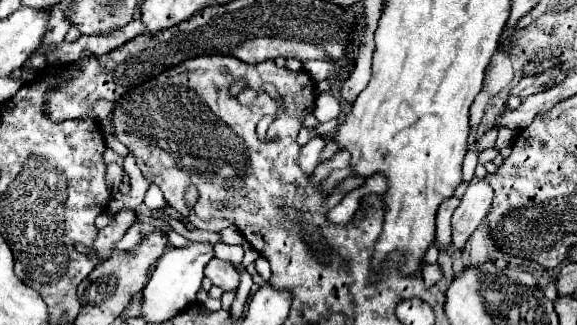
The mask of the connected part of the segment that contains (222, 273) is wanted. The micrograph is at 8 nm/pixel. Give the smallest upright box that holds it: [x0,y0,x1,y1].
[205,258,239,292]

